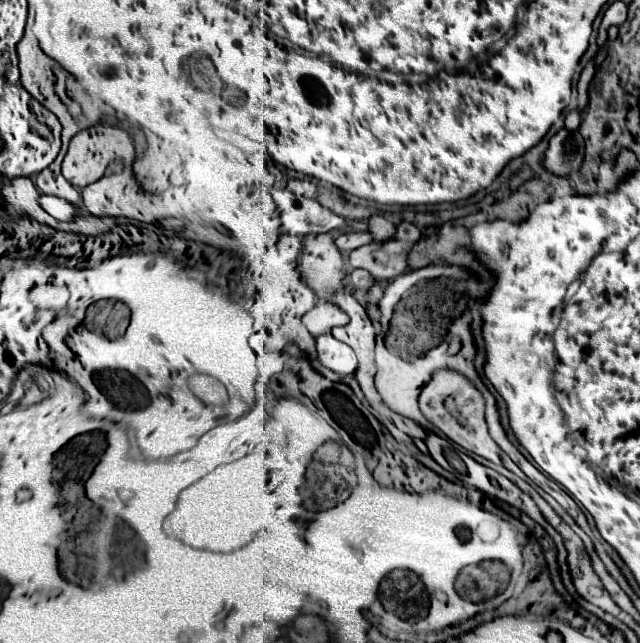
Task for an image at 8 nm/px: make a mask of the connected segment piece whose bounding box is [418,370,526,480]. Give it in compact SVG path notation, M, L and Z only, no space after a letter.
M438 370L432 380L422 388L422 394L418 396L418 406L424 414L424 418L434 424L448 440L456 442L458 446L466 448L468 452L474 452L494 464L500 464L504 468L508 468L510 472L514 472L516 476L520 476L522 480L526 480L524 472L500 450L500 446L490 438L488 434L488 426L484 420L484 398L482 394L458 372L454 370Z

